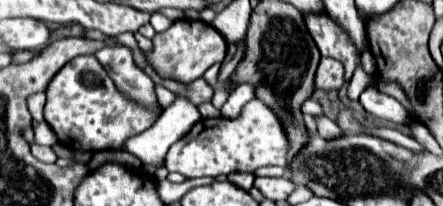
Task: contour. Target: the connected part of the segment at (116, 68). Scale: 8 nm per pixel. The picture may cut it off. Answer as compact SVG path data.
M102 47L94 53L94 57L104 65L104 69L114 79L116 87L124 91L130 99L136 99L138 103L144 103L146 107L156 107L156 95L154 95L154 81L136 67L132 59L132 51L128 47Z

